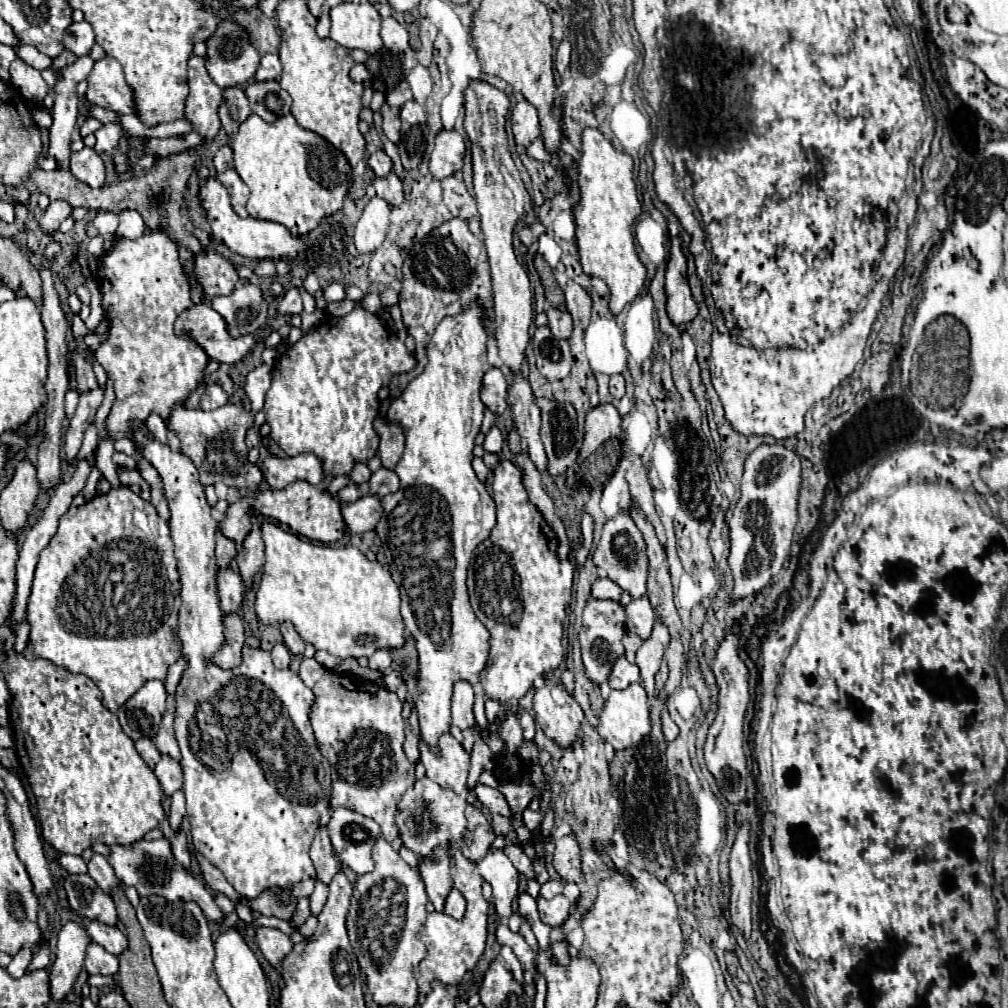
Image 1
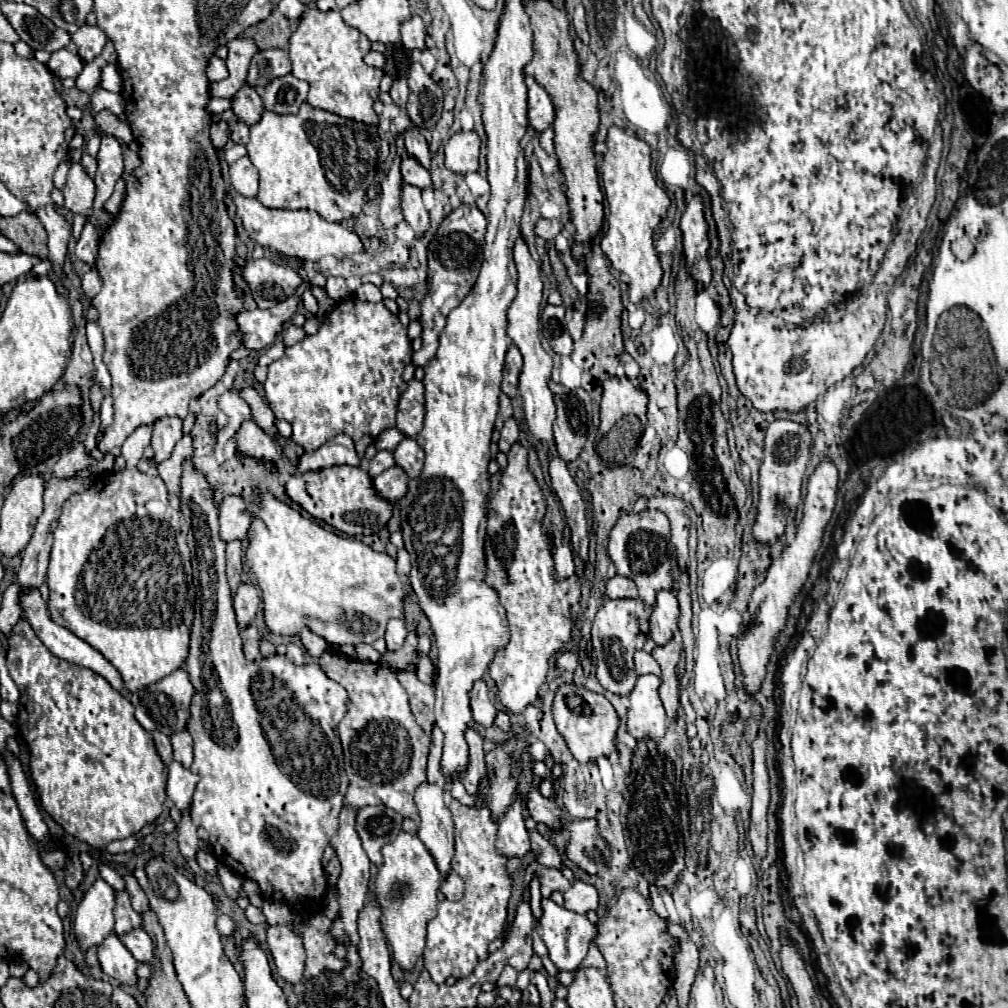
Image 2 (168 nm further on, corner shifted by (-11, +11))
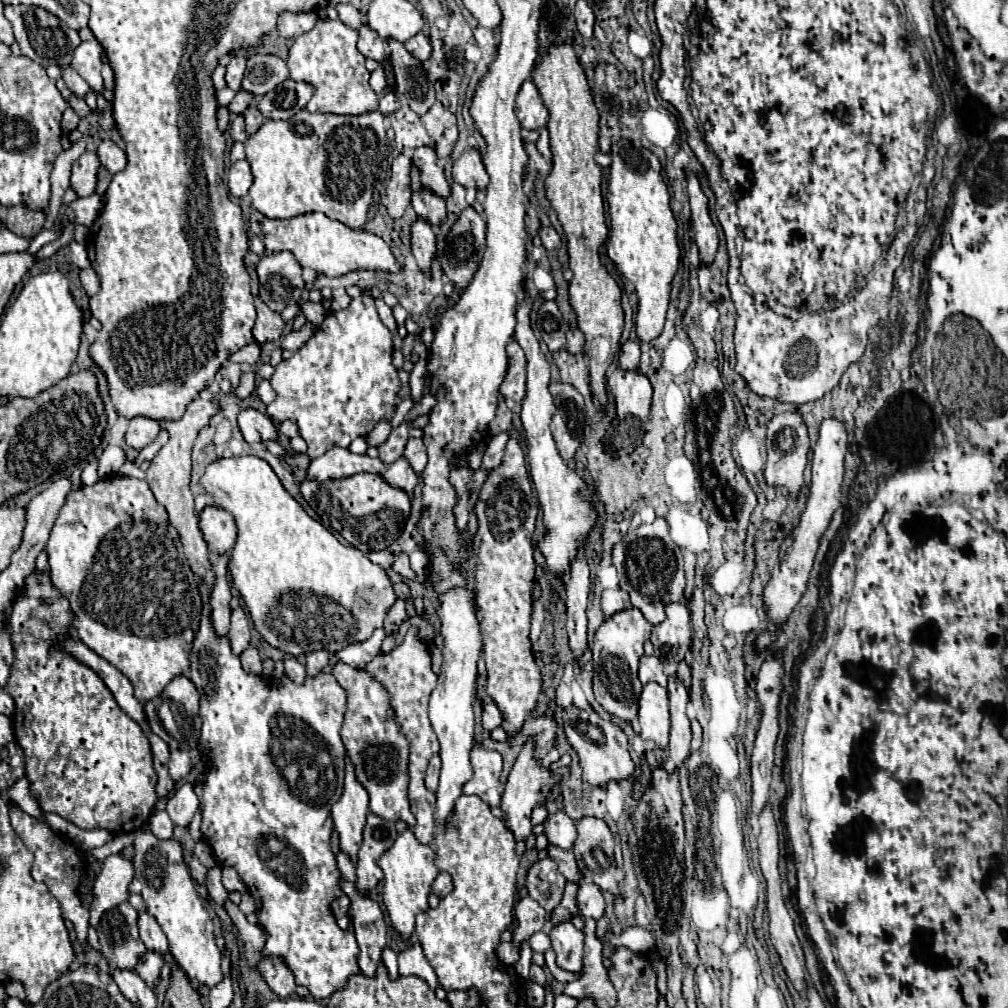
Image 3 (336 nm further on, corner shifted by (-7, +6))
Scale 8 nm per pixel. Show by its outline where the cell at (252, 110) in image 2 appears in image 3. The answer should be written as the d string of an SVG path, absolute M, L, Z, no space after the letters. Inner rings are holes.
M247 107L243 111L243 117L245 117L245 127L247 127L247 133L255 133L261 125L263 125L263 115L257 107Z

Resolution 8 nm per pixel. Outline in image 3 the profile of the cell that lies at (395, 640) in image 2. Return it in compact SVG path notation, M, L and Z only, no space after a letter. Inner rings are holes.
M397 599L395 601L395 605L389 609L389 613L387 613L387 617L385 617L385 633L387 635L397 635L399 633L399 627L401 627L401 623L405 621L405 603L401 601L401 599Z

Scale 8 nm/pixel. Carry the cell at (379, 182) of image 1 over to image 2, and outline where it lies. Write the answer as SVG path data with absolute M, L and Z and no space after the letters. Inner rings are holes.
M405 184L401 190L401 208L403 208L405 222L413 228L415 236L417 238L425 236L425 232L429 230L429 212L423 206L421 190Z

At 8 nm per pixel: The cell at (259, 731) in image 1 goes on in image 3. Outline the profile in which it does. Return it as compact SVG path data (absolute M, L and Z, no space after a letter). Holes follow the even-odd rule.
M199 579L199 593L203 599L203 617L201 617L201 625L199 631L195 635L193 647L191 647L191 655L189 655L189 663L191 663L191 681L195 685L195 689L199 691L199 715L203 721L201 727L201 739L197 749L201 751L201 755L207 759L207 767L201 773L199 781L193 783L193 789L199 797L199 809L201 809L201 833L203 839L207 841L207 845L213 849L215 861L221 867L233 867L239 877L243 879L243 883L247 885L249 893L253 895L255 903L257 903L257 917L259 923L263 927L263 931L267 933L267 941L265 941L265 949L263 955L279 955L287 961L289 969L295 975L297 985L305 985L311 995L315 999L325 999L331 993L335 993L337 989L341 989L347 983L347 977L353 973L359 973L357 967L357 943L353 933L347 933L343 929L339 929L339 925L335 923L335 917L331 913L331 901L339 895L343 895L343 891L339 889L339 873L335 873L335 855L331 853L329 847L329 839L333 833L333 821L331 821L331 805L335 805L335 801L339 801L341 793L343 793L343 775L345 775L345 747L341 743L339 737L339 729L343 723L343 715L345 715L345 703L347 703L347 695L345 691L339 687L339 683L335 681L335 677L331 673L321 671L315 677L307 677L301 685L295 685L289 677L275 677L275 679L265 679L263 675L253 675L253 673L245 673L241 667L241 661L237 655L233 655L231 651L231 643L229 637L219 637L213 629L213 621L211 621L211 587L207 585L207 581Z

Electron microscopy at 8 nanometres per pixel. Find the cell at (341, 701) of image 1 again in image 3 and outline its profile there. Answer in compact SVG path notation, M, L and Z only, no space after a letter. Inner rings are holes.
M337 663L331 675L347 693L347 711L341 727L341 739L347 749L347 757L355 767L357 781L369 793L371 813L389 819L415 825L415 817L409 811L407 785L409 785L409 741L401 733L399 721L391 707L391 695L387 689L365 669L355 669L345 663Z

